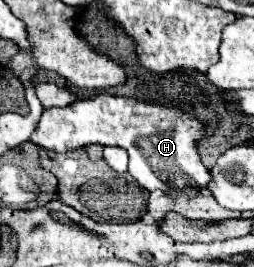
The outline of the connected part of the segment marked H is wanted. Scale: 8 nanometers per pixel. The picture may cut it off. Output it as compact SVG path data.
M97 95L89 101L47 109L29 141L55 153L67 153L91 143L123 147L129 155L129 173L143 189L159 189L173 199L183 199L199 195L211 181L211 173L197 153L197 145L203 137L205 123L199 117L179 113L179 107L129 97Z

